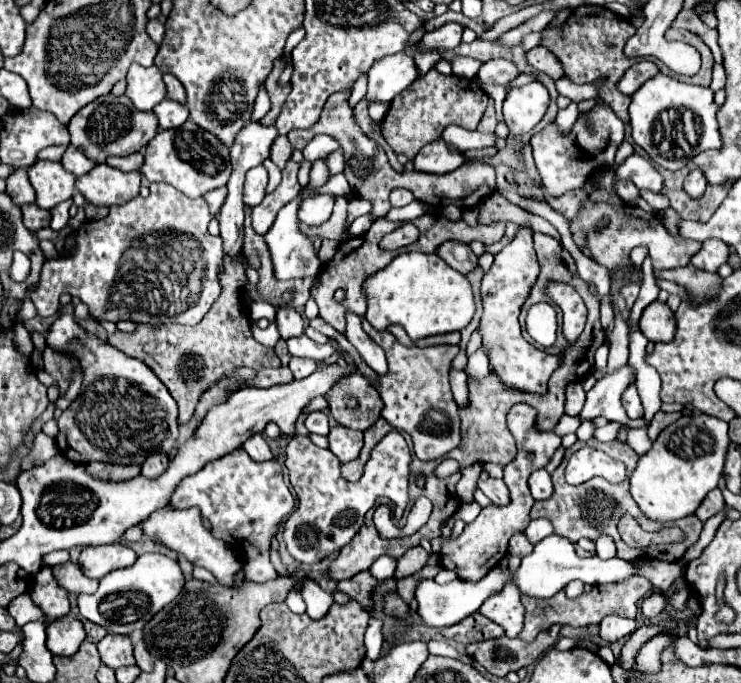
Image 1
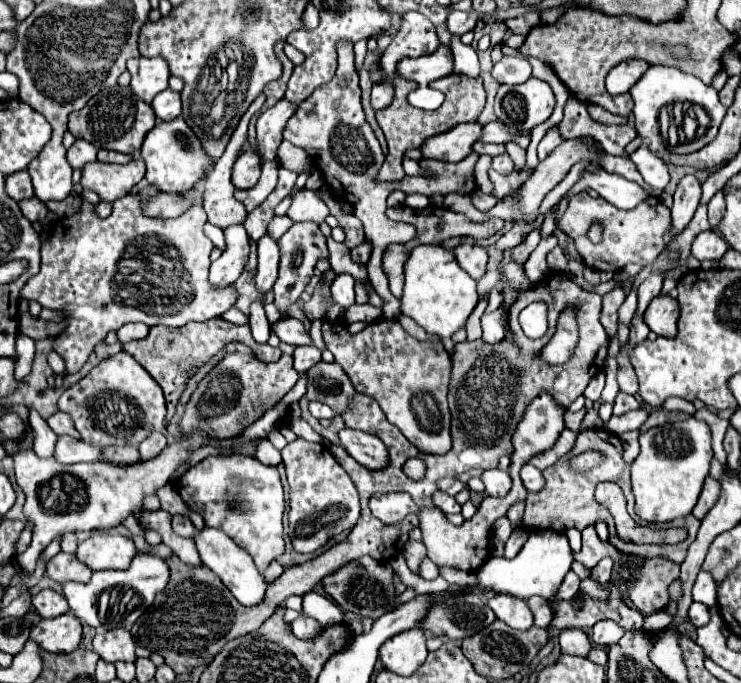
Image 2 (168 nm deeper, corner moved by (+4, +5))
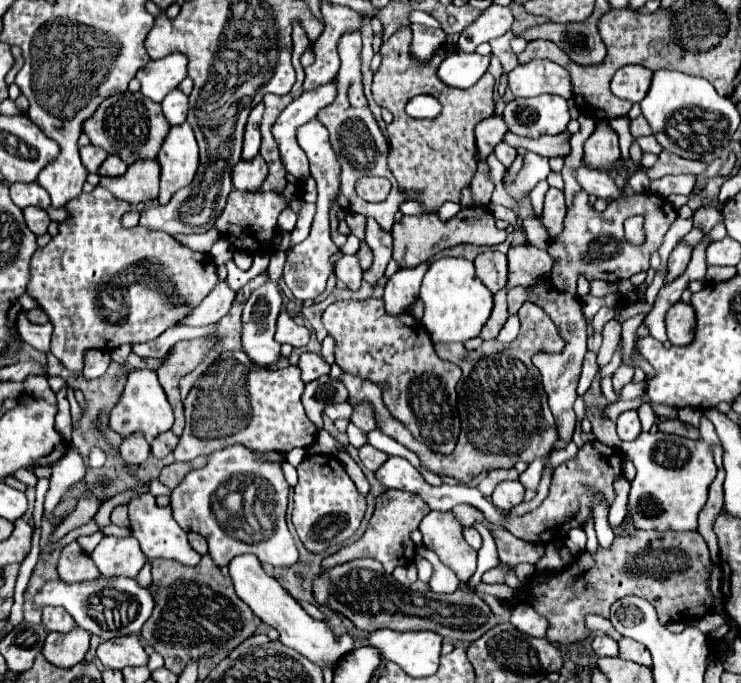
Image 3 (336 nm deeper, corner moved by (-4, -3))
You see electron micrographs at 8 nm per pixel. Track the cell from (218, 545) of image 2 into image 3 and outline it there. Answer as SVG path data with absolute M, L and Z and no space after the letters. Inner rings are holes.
M240 554L240 556L232 558L232 562L230 562L230 578L232 578L232 584L234 584L234 590L236 590L238 598L244 604L248 604L248 608L264 624L270 624L272 628L276 628L280 632L280 642L284 646L290 646L290 648L298 650L302 656L310 658L314 664L318 664L318 666L324 666L324 664L334 666L344 654L354 650L354 640L348 634L342 634L338 638L338 636L332 634L330 628L324 626L322 620L314 620L312 616L308 616L300 608L300 604L280 586L280 582L264 572L262 562L254 554Z

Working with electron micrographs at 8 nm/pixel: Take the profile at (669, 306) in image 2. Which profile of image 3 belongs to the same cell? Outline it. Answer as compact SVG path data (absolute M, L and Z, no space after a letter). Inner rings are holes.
M678 302L674 304L666 314L666 328L668 328L668 340L674 346L686 346L694 340L694 310L690 304Z

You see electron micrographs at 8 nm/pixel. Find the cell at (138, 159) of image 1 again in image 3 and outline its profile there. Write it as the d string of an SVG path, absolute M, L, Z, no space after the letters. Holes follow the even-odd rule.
M108 156L106 158L106 162L100 166L100 170L98 170L98 174L100 176L122 176L124 172L126 172L126 164L118 158L118 156Z

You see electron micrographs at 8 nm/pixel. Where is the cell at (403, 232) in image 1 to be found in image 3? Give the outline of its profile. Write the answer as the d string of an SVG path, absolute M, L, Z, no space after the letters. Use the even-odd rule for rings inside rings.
M344 34L340 38L340 42L338 42L338 54L340 54L342 66L340 66L340 72L338 72L338 78L336 78L338 80L336 82L338 96L336 96L336 100L330 106L326 106L326 108L320 110L318 120L328 128L328 132L330 132L330 144L332 144L332 150L336 154L336 160L340 164L338 202L340 202L342 210L364 214L364 216L372 216L382 226L382 230L390 232L392 218L394 218L398 206L406 200L406 194L402 192L402 188L398 186L394 174L390 172L390 168L386 164L388 144L386 144L386 138L380 132L378 124L376 124L376 120L374 120L374 116L372 116L372 112L368 108L368 100L366 100L362 84L360 84L362 82L360 52L362 52L362 38L360 38L360 34ZM362 176L386 176L392 182L390 196L384 202L376 202L376 204L374 202L366 202L360 196L356 196L354 184Z

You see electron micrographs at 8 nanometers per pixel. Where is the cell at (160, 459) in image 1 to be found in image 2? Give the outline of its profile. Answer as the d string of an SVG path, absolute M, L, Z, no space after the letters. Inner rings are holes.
M152 432L142 444L140 444L140 458L150 460L156 458L166 448L166 436L162 432Z

